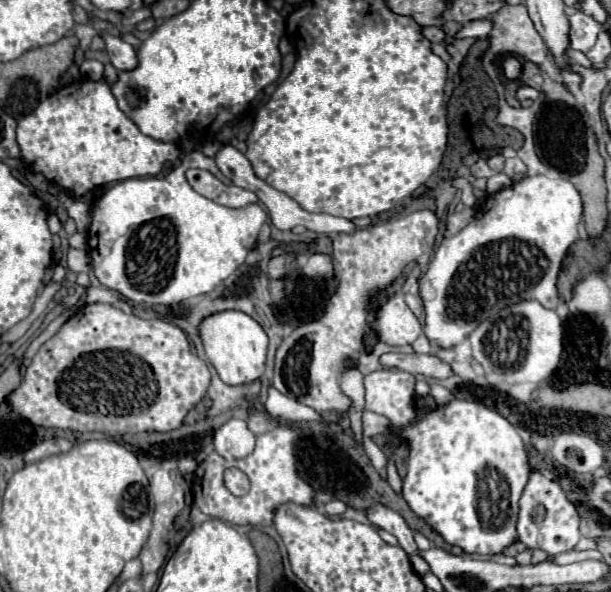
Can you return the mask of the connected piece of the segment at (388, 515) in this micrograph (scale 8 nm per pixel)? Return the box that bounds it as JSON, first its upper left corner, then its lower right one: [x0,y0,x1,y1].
[367,504,429,576]

